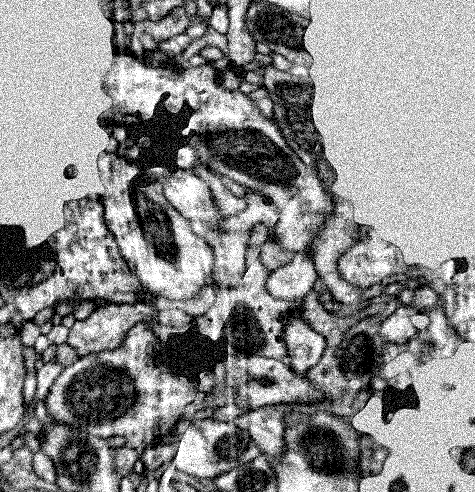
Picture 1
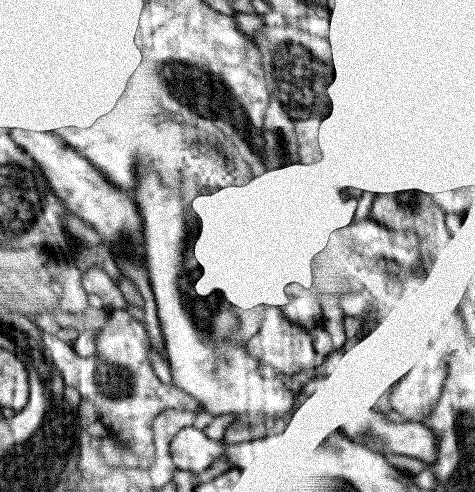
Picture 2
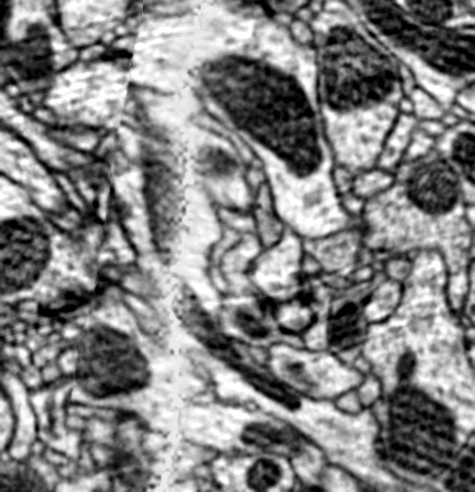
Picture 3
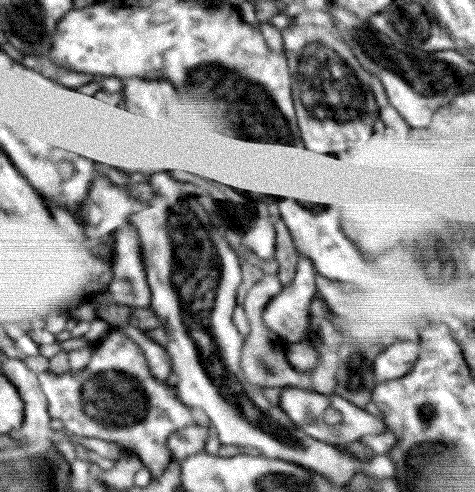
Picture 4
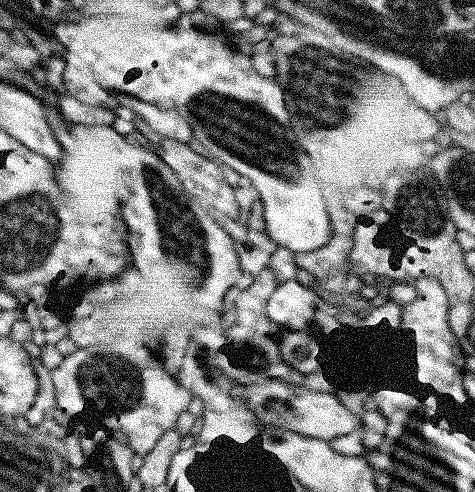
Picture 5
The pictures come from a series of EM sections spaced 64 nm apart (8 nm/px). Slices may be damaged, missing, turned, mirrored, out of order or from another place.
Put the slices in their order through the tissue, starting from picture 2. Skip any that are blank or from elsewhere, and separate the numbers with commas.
2, 4, 3, 5, 1

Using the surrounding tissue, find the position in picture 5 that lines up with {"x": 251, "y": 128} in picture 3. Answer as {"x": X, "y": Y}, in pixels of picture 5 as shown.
{"x": 232, "y": 150}

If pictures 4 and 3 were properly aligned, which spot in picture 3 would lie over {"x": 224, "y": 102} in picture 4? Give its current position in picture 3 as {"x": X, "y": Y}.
{"x": 246, "y": 92}

